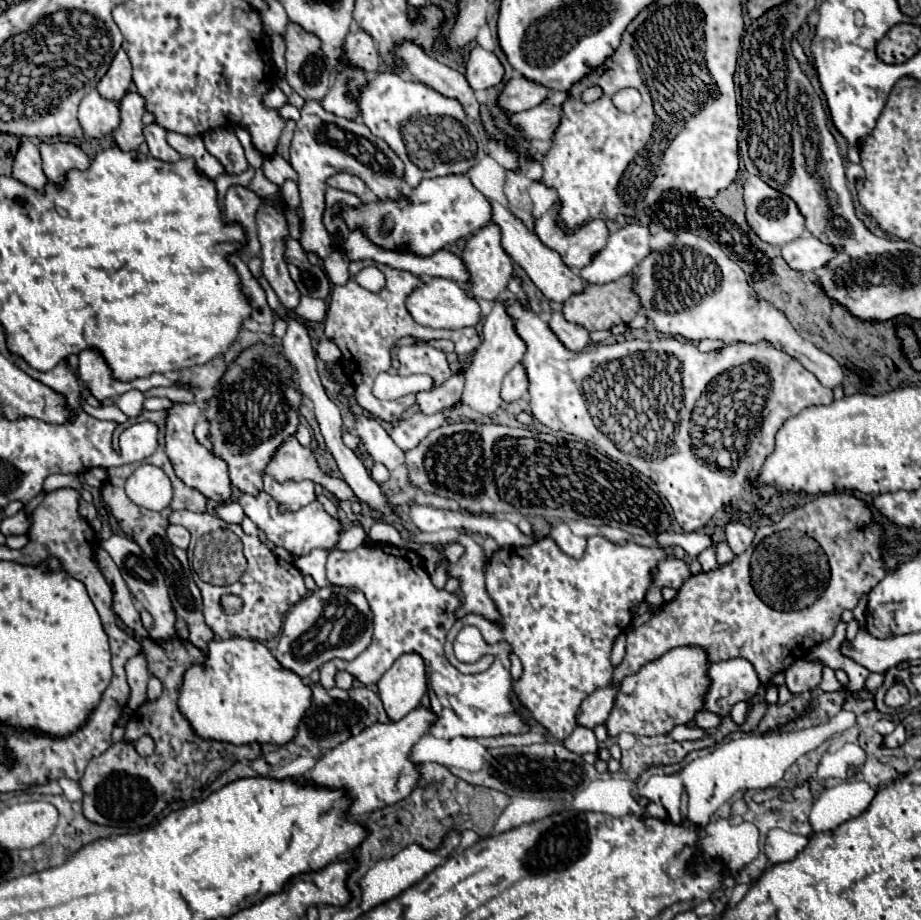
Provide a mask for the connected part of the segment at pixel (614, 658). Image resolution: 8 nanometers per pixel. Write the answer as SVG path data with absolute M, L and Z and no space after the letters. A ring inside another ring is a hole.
M622 632L616 638L610 656L611 663L614 667L622 662L625 656L625 651L626 651L626 633Z

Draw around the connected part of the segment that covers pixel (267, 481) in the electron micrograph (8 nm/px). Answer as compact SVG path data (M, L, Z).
M264 477L264 491L278 503L278 511L298 511L300 507L308 505L314 499L314 483L312 481L298 481L288 485L278 485L272 477Z

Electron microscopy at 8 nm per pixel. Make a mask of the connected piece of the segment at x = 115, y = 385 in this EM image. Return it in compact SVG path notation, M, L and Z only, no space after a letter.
M84 349L78 357L80 357L78 375L80 375L82 383L92 391L92 395L100 401L114 399L130 389L148 391L150 387L158 387L158 385L164 385L164 387L176 385L176 381L168 379L166 375L150 375L148 379L134 379L134 381L114 379L108 363L96 349Z

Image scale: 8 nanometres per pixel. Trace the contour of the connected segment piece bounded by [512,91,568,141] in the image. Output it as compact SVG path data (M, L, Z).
M554 91L548 101L540 103L538 107L532 107L528 111L520 111L518 115L512 115L512 121L522 127L526 139L552 139L554 131L560 125L562 117L562 103L568 99L568 93Z

